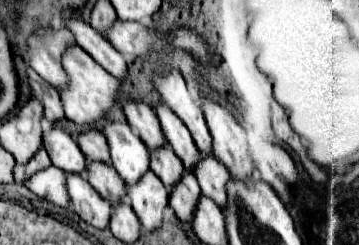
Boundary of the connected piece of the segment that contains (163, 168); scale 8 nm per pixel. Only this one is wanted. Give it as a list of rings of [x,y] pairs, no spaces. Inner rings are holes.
[[[162,144],[160,148],[150,148],[150,170],[162,178],[164,186],[170,188],[182,176],[182,160],[170,148],[170,144]]]

